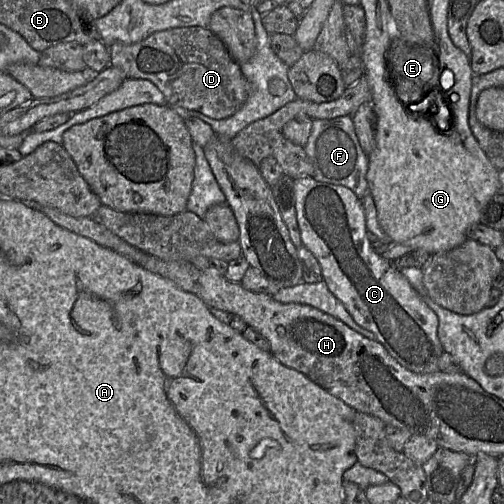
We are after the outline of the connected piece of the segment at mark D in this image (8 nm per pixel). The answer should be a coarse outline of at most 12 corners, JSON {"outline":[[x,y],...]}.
{"outline":[[208,28],[109,46],[167,105],[235,114],[250,84]]}

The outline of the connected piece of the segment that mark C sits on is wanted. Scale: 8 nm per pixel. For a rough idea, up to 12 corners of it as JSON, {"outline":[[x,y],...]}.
{"outline":[[294,179],[302,244],[402,366],[439,371],[438,317],[373,250],[361,199]]}

